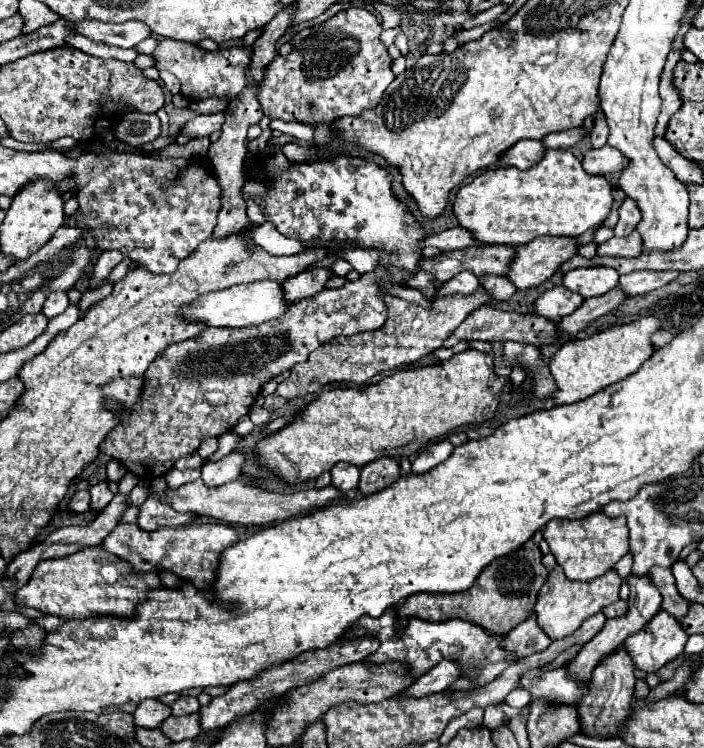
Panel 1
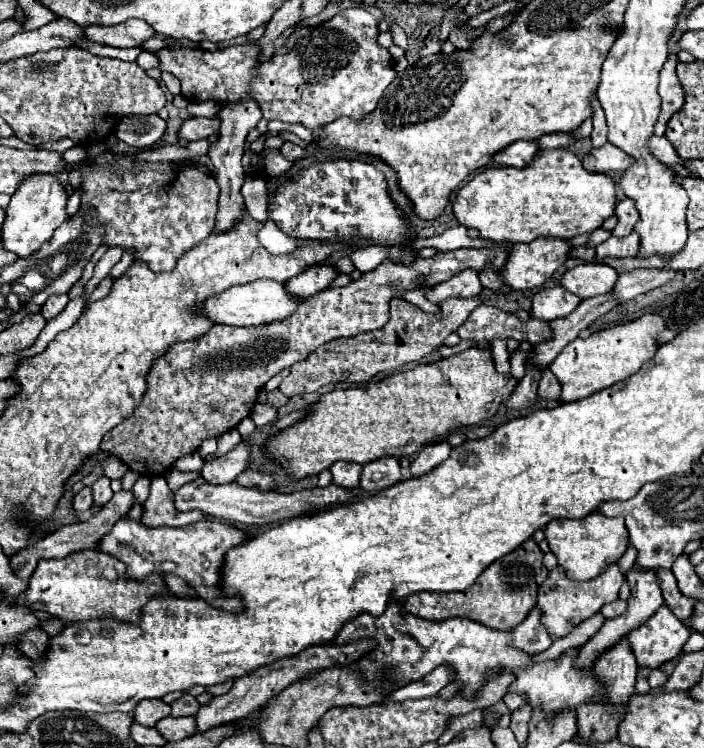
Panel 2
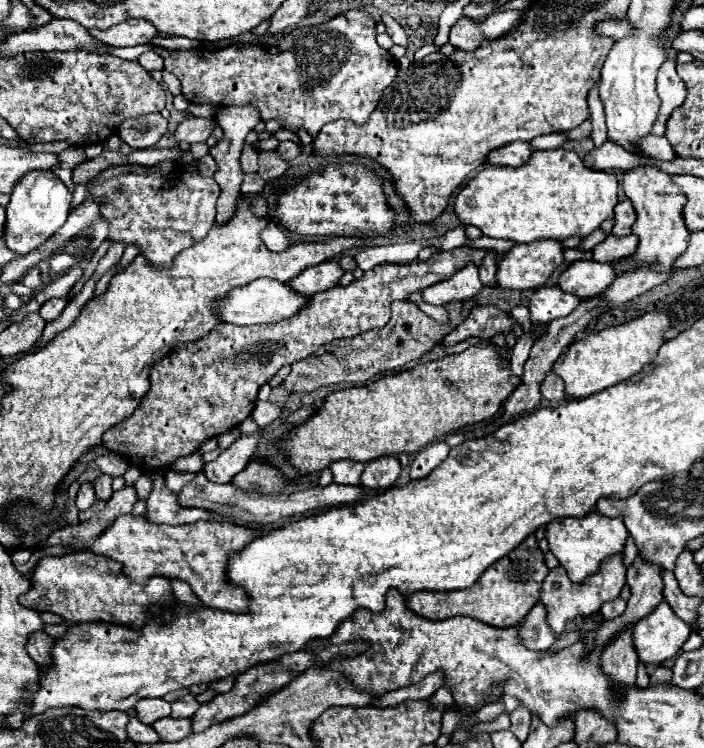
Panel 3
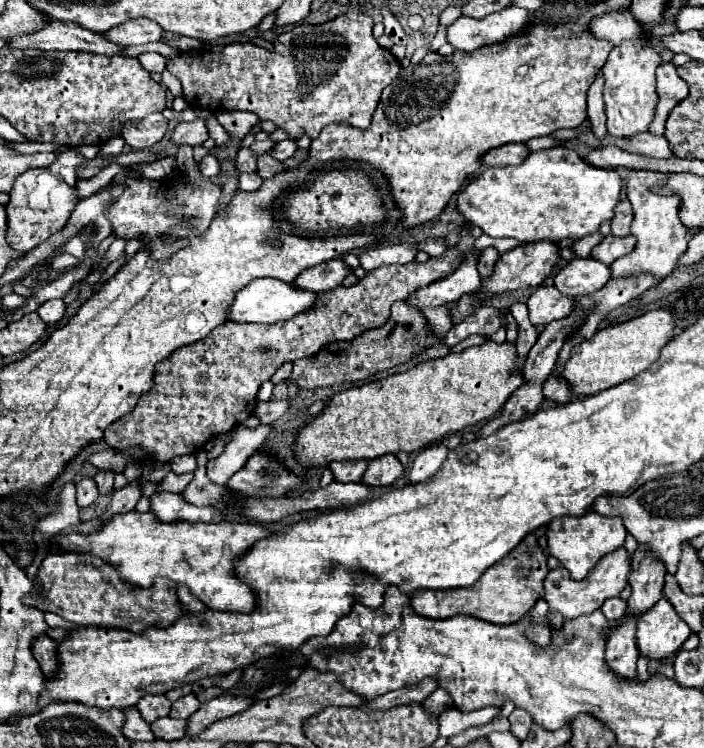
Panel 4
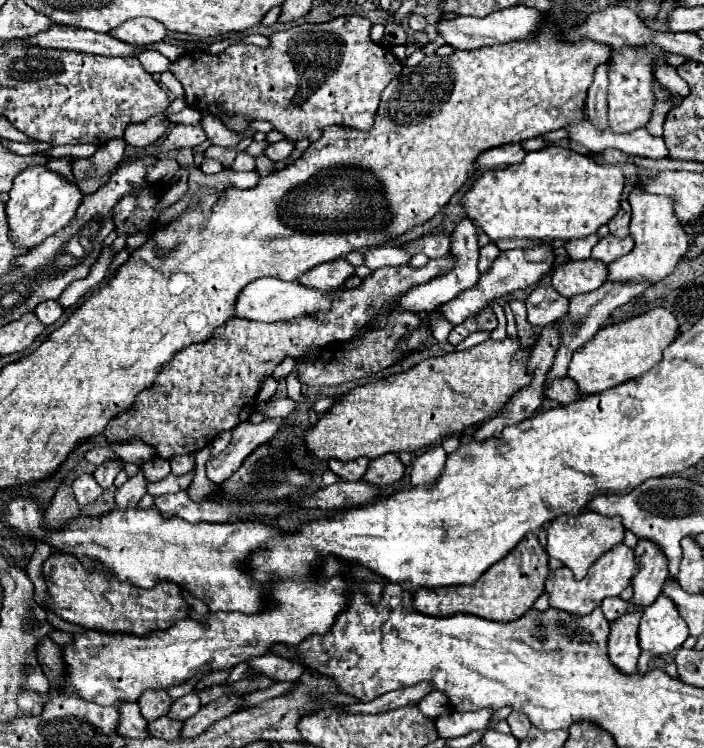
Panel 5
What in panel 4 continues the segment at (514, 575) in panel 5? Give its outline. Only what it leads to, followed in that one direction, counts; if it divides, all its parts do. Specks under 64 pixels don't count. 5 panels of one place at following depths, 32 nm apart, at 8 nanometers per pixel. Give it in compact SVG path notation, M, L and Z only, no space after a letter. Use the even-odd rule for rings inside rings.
M530 534L510 554L490 566L474 586L454 590L418 590L410 598L410 606L416 614L426 618L452 618L456 614L474 616L492 624L514 624L524 618L542 594L542 582L548 574L546 554Z

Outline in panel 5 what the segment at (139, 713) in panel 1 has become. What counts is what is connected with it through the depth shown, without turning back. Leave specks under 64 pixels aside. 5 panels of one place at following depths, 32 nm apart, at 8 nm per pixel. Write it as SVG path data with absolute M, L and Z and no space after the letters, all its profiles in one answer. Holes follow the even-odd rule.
M146 690L140 700L138 700L138 706L140 706L140 712L142 716L150 722L150 720L156 720L160 716L166 716L168 710L170 710L170 696L166 690L158 690L158 692L152 692L152 690Z

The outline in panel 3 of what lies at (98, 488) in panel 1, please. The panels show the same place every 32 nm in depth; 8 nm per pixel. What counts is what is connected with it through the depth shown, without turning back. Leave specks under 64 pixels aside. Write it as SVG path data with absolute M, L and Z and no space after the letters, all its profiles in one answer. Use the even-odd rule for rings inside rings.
M102 474L94 482L94 492L96 492L96 500L110 500L110 496L112 496L112 478Z

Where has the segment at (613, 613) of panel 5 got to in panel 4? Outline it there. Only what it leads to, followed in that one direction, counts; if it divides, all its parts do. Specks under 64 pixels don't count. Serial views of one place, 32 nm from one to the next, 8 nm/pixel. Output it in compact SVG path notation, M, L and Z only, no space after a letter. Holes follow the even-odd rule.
M610 598L602 604L602 612L606 616L608 622L614 622L614 620L620 620L622 614L626 612L626 602L622 598Z

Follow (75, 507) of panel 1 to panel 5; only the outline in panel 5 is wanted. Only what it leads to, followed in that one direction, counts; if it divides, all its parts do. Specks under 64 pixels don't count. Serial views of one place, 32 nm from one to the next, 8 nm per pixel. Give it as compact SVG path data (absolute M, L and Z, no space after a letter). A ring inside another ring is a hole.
M82 474L78 480L74 480L72 488L76 490L76 500L80 506L94 502L102 494L102 488L94 480L94 476L90 476L90 474Z

